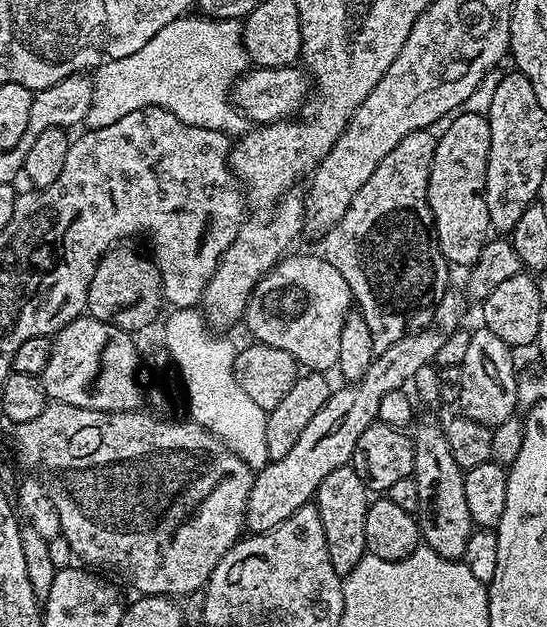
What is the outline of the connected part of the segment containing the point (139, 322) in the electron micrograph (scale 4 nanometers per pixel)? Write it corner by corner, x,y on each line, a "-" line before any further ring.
118,243
102,255
87,287
85,307
88,316
133,335
136,329
145,329
156,319
161,305
161,278
157,275
156,265
146,254
144,257
139,250
132,249
129,243

